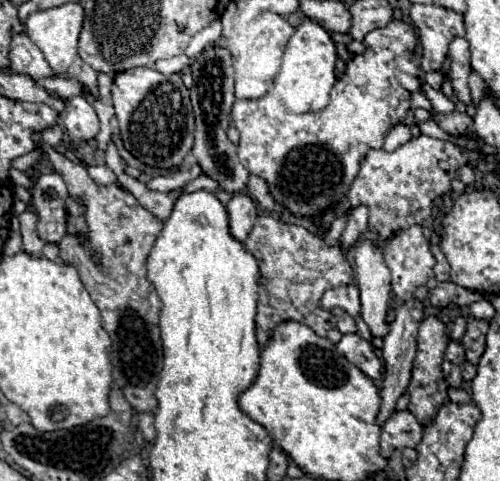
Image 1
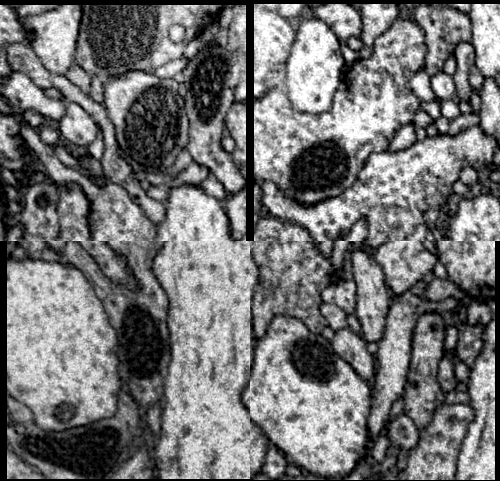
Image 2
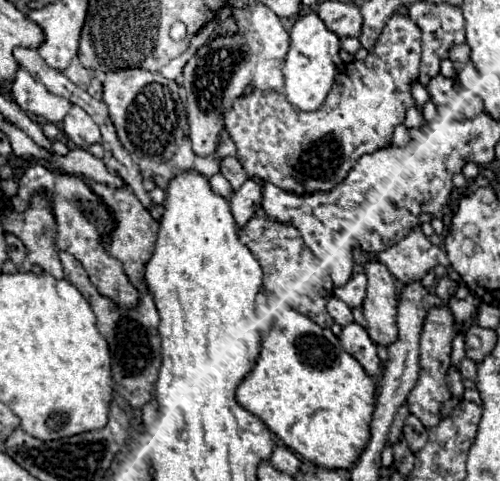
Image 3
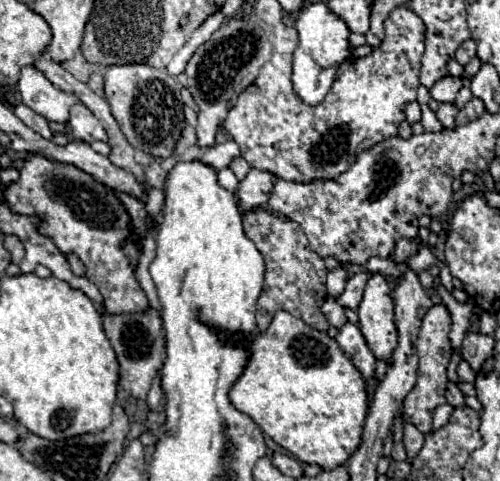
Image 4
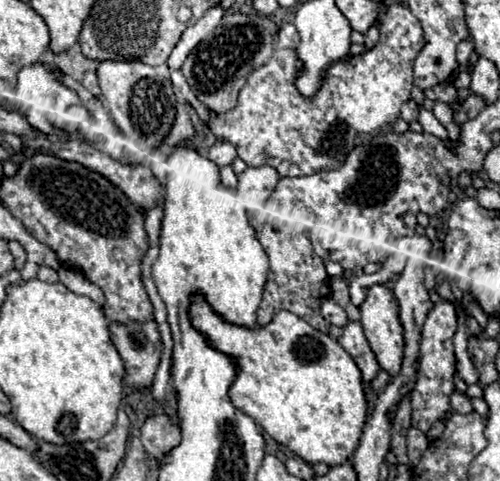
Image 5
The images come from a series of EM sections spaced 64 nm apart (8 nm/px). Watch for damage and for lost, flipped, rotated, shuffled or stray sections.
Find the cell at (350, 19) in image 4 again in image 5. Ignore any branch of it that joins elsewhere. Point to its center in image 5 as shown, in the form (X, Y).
(364, 4)

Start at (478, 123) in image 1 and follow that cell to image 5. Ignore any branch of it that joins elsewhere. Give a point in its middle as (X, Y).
(486, 79)

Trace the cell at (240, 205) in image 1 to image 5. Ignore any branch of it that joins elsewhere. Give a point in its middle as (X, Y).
(257, 185)

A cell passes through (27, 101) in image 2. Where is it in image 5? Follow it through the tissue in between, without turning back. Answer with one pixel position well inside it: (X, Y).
(41, 88)

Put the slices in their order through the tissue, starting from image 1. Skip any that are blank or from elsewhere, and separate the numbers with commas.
1, 2, 3, 4, 5

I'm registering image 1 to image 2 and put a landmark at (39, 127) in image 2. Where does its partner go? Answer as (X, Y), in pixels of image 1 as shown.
(43, 122)

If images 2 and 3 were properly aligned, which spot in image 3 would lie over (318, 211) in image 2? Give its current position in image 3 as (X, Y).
(312, 212)

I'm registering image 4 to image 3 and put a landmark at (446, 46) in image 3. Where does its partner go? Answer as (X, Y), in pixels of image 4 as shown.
(449, 42)

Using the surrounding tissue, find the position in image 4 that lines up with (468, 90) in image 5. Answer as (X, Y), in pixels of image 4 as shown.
(471, 91)

